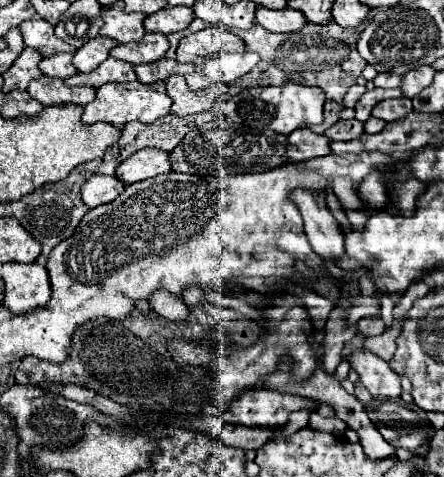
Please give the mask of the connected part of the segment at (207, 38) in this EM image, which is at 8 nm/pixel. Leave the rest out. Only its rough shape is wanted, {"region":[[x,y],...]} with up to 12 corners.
{"region":[[225,27],[185,35],[179,63],[221,51],[243,53],[245,41]]}

